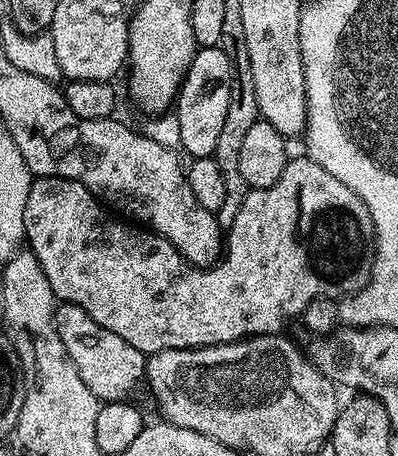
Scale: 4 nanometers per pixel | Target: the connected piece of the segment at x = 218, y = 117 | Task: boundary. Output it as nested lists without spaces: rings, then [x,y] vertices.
[[[198,47],[195,58],[189,69],[185,71],[185,81],[175,101],[175,115],[179,122],[179,134],[183,138],[183,153],[186,157],[198,160],[204,156],[213,156],[215,146],[219,146],[219,134],[223,130],[223,122],[227,118],[227,105],[231,98],[231,62],[221,47]]]

